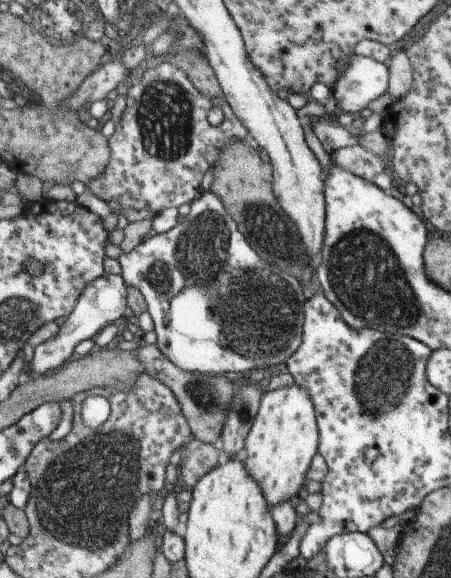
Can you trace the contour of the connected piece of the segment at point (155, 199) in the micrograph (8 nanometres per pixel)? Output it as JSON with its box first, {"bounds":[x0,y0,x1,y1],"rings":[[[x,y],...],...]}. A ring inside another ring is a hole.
{"bounds":[86,63,249,213],"rings":[[[161,63],[156,68],[147,69],[138,81],[133,81],[130,85],[126,95],[126,108],[115,126],[115,132],[108,138],[111,160],[107,164],[107,170],[86,185],[87,192],[106,203],[117,200],[121,208],[127,210],[146,208],[158,213],[165,208],[179,208],[182,204],[191,204],[201,194],[201,180],[209,168],[219,162],[223,150],[233,140],[246,142],[249,138],[246,125],[233,112],[226,98],[209,100],[199,92],[185,70],[173,63]],[[215,106],[221,109],[224,118],[218,125],[211,125],[207,120],[207,112]]]}

